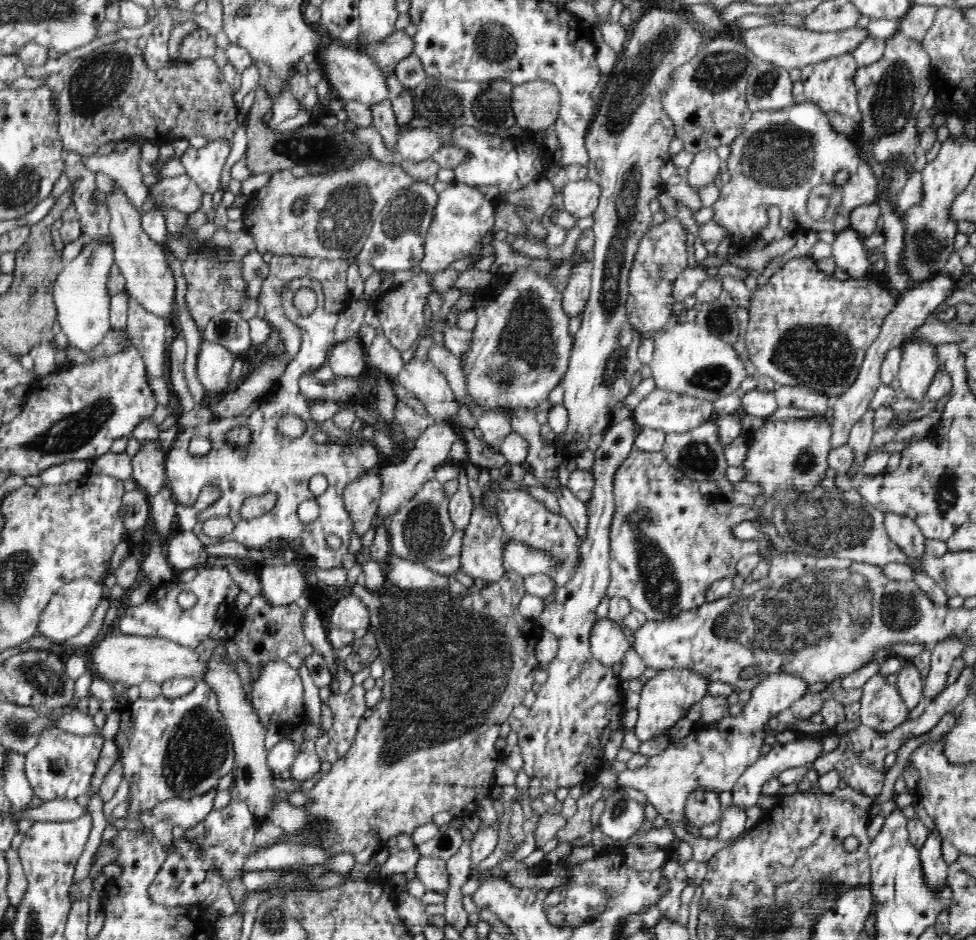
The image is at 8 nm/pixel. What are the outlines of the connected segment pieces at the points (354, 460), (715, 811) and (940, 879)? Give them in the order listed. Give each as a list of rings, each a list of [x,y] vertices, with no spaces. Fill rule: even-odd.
[[[310,276],[292,279],[286,287],[283,288],[281,303],[284,307],[285,315],[302,331],[302,342],[298,355],[290,362],[286,370],[282,373],[282,378],[278,377],[278,386],[276,390],[263,394],[256,399],[246,410],[230,420],[223,417],[214,418],[204,426],[195,427],[194,434],[202,434],[210,440],[211,449],[203,456],[192,455],[188,451],[188,440],[186,432],[180,431],[176,438],[170,444],[170,448],[165,456],[165,476],[167,484],[171,488],[172,494],[178,503],[186,506],[194,506],[200,490],[204,486],[217,486],[221,495],[209,507],[197,511],[197,521],[193,528],[193,533],[201,540],[204,546],[209,543],[216,543],[223,540],[235,540],[244,544],[249,549],[255,548],[260,551],[268,542],[272,540],[284,540],[289,542],[293,547],[302,548],[306,556],[314,560],[317,568],[331,570],[338,564],[342,564],[342,558],[350,552],[350,530],[354,529],[354,519],[350,511],[344,504],[344,489],[352,481],[366,475],[368,468],[378,466],[380,452],[374,446],[356,442],[350,444],[352,448],[338,448],[340,443],[336,438],[346,436],[346,430],[338,430],[332,420],[322,422],[320,426],[310,420],[310,404],[306,402],[306,397],[298,392],[298,378],[302,374],[310,374],[326,364],[326,350],[332,350],[338,343],[335,337],[335,326],[338,322],[339,315],[326,312],[325,295],[321,282],[310,278]],[[300,288],[310,288],[317,296],[316,308],[309,315],[298,313],[296,305],[293,303],[294,294]],[[274,394],[274,396],[270,396]],[[286,414],[296,414],[304,420],[306,424],[304,432],[298,438],[290,438],[278,432],[278,422]],[[247,426],[251,432],[251,443],[245,447],[236,447],[224,441],[224,436],[232,428],[242,428]],[[316,430],[325,430],[329,439],[322,444],[312,439]],[[314,474],[322,474],[328,481],[325,492],[315,496],[308,482]],[[267,492],[277,494],[277,501],[273,509],[261,516],[244,519],[240,515],[240,508],[246,498],[250,496],[262,496]],[[316,499],[319,504],[319,517],[308,524],[305,524],[297,515],[297,508],[300,502],[304,500]],[[228,516],[235,527],[226,538],[210,538],[202,531],[202,526],[208,518],[224,518]],[[326,536],[338,536],[342,539],[342,546],[339,550],[328,549]]]
[[[696,789],[685,802],[685,815],[688,822],[702,828],[714,824],[721,816],[718,793],[708,789]]]
[[[935,829],[929,832],[928,839],[922,849],[919,850],[920,862],[923,872],[926,873],[926,881],[932,887],[941,887],[946,883],[951,867],[942,859],[942,837]]]

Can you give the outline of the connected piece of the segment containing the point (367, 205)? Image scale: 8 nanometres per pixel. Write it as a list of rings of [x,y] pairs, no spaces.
[[[371,155],[350,167],[300,178],[286,169],[272,173],[264,187],[250,194],[244,205],[243,230],[252,236],[261,255],[273,252],[278,256],[356,261],[384,205],[412,183],[414,179],[398,161],[384,164]]]

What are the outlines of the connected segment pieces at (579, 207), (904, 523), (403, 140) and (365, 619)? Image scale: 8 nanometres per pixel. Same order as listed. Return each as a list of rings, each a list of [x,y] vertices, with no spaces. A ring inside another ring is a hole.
[[[590,178],[569,181],[562,190],[563,207],[576,219],[593,215],[599,204],[601,190],[596,181]]]
[[[892,509],[884,511],[884,524],[887,534],[901,548],[906,557],[921,558],[926,556],[926,537],[918,524],[910,516],[903,516]]]
[[[414,128],[401,133],[397,143],[398,160],[421,162],[431,158],[442,146],[442,139],[430,128]]]
[[[351,595],[336,601],[331,621],[332,626],[352,632],[370,629],[368,608],[362,603],[362,600]]]

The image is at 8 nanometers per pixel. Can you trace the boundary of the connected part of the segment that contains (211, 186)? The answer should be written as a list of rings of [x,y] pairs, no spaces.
[[[210,141],[207,146],[197,150],[189,147],[180,162],[200,190],[214,194],[219,189],[222,169],[230,154],[231,144],[226,141]]]

